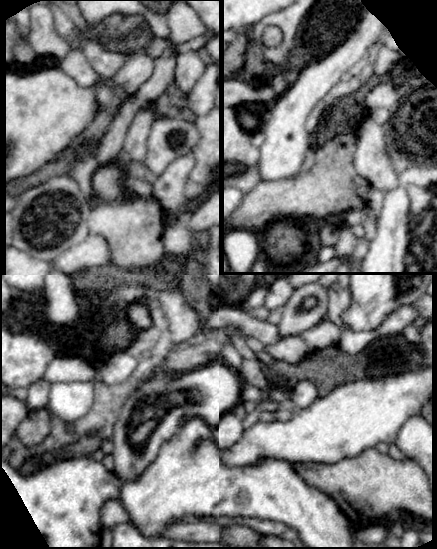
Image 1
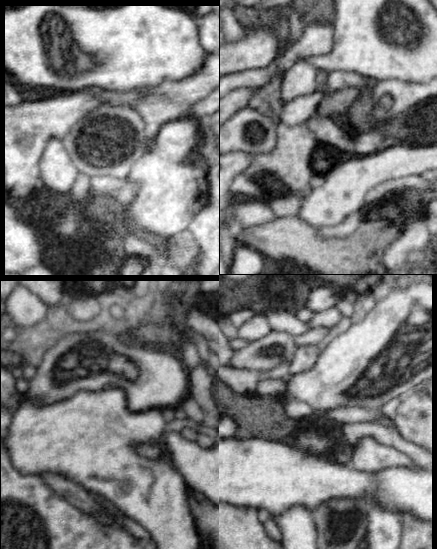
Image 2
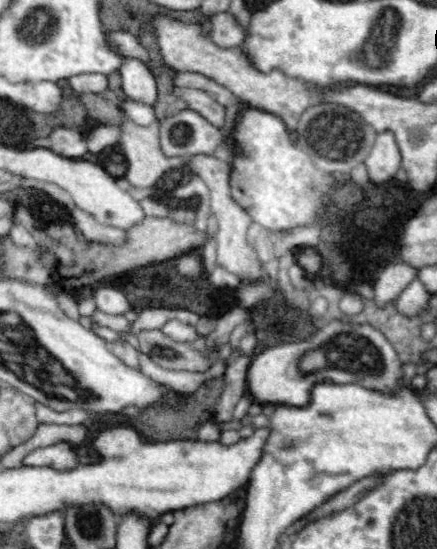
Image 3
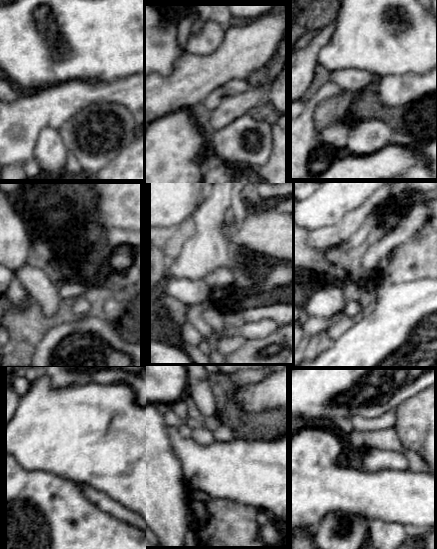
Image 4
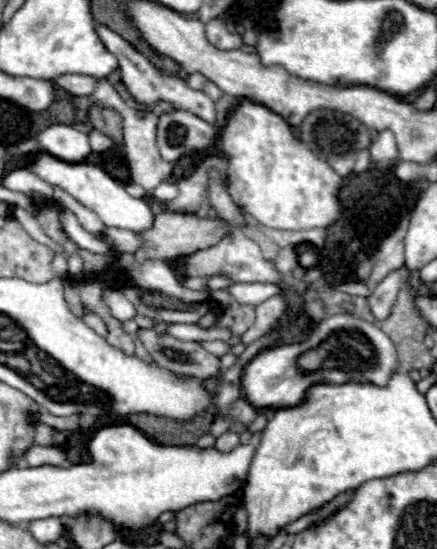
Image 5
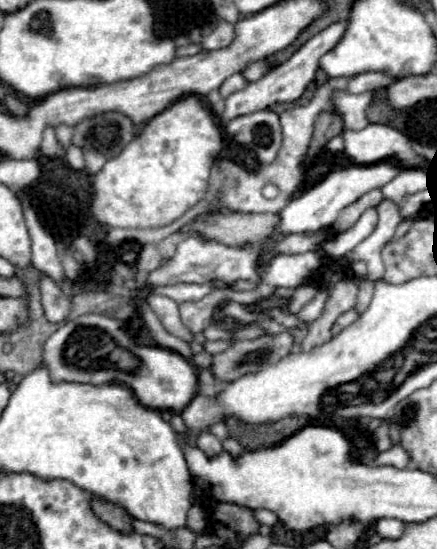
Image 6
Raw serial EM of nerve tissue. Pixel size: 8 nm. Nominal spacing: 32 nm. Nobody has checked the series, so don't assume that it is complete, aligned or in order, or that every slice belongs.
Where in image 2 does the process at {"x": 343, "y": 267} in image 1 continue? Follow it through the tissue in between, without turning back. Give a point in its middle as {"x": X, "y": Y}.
{"x": 313, "y": 336}

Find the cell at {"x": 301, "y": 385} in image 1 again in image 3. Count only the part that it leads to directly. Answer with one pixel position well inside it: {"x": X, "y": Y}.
{"x": 207, "y": 433}

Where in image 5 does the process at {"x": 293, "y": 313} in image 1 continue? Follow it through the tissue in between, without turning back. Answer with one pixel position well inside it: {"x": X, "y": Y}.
{"x": 187, "y": 358}

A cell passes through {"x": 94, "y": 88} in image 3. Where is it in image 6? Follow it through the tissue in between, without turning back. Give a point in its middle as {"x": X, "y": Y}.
{"x": 370, "y": 81}

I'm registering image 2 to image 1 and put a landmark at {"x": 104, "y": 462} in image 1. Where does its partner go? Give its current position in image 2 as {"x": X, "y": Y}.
{"x": 20, "y": 379}

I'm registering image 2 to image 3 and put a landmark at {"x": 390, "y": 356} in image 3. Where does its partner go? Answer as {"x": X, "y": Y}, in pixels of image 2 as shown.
{"x": 47, "y": 362}

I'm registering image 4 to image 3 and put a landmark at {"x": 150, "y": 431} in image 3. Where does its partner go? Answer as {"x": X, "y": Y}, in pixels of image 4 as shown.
{"x": 281, "y": 428}

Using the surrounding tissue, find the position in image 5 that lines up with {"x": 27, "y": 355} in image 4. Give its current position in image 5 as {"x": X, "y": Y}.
{"x": 403, "y": 354}

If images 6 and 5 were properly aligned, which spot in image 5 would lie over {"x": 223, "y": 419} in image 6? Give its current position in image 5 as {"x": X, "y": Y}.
{"x": 213, "y": 419}

